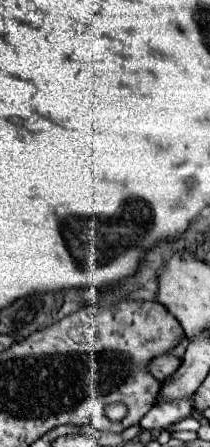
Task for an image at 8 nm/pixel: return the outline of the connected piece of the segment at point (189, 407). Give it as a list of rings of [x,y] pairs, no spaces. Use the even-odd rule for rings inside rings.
[[[193,396],[185,399],[175,400],[175,402],[159,402],[155,404],[143,418],[141,418],[141,428],[145,430],[163,430],[183,418],[190,416],[194,410]]]

